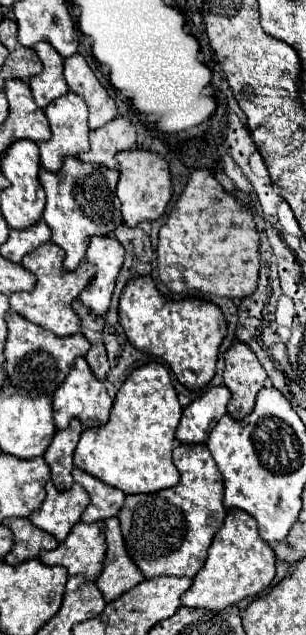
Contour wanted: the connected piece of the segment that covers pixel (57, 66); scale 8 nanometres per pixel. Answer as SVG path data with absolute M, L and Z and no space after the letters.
M37 43L35 53L43 63L43 71L29 79L35 103L45 109L53 99L69 93L69 87L63 77L63 57L49 43Z

